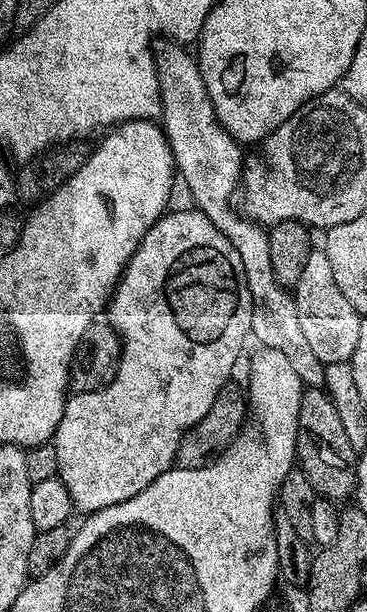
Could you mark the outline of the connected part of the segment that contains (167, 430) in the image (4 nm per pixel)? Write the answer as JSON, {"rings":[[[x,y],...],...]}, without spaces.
{"rings":[[[167,210],[165,215],[150,226],[148,233],[144,233],[140,245],[126,262],[122,277],[114,287],[114,294],[108,300],[108,315],[110,311],[108,323],[117,332],[124,333],[121,336],[122,352],[115,379],[99,391],[71,394],[67,398],[60,425],[54,430],[52,442],[58,458],[57,478],[64,481],[74,506],[79,512],[82,510],[82,513],[89,513],[108,509],[108,505],[120,505],[120,501],[128,501],[128,497],[136,497],[140,489],[148,489],[148,485],[152,485],[156,477],[160,477],[175,466],[176,449],[184,433],[188,433],[188,429],[192,429],[192,425],[196,425],[196,421],[200,421],[200,417],[204,417],[204,413],[212,409],[212,401],[216,401],[216,393],[220,393],[220,389],[224,389],[227,383],[231,382],[233,375],[230,374],[233,373],[234,366],[237,365],[238,358],[242,355],[242,346],[245,345],[246,338],[248,340],[251,338],[252,293],[248,291],[248,277],[244,277],[244,261],[240,261],[240,253],[236,253],[236,245],[232,245],[230,238],[203,211],[189,210]]]}

